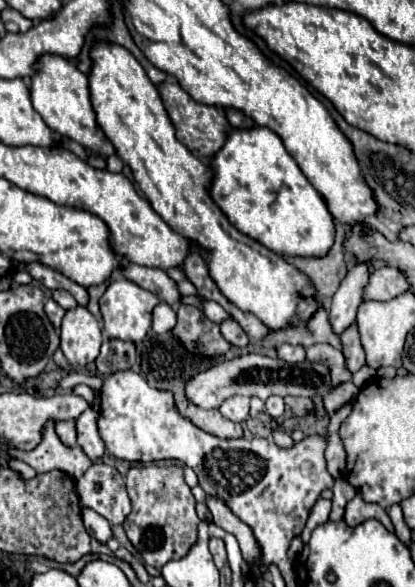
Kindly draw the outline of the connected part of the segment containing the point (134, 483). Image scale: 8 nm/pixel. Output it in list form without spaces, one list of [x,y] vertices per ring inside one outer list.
[[[155,462],[130,467],[126,473],[126,491],[132,503],[132,513],[124,519],[122,527],[144,563],[160,569],[172,559],[182,559],[196,541],[200,523],[200,517],[196,515],[196,499],[184,481],[184,469],[178,465],[160,467]]]

